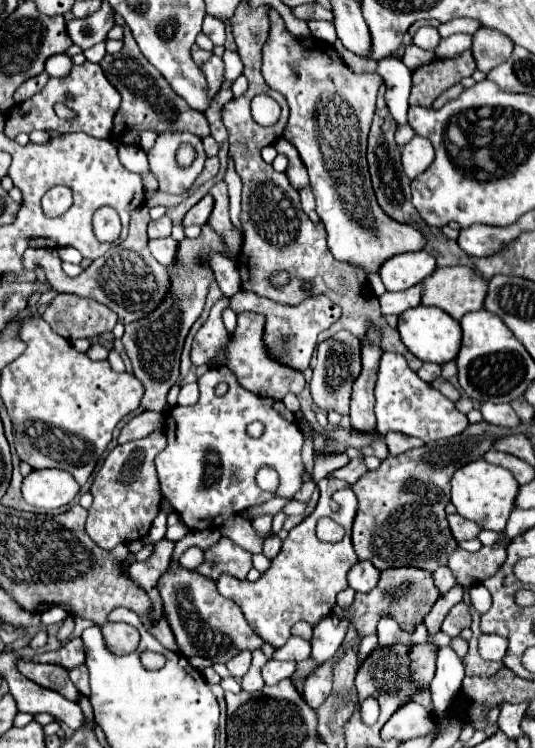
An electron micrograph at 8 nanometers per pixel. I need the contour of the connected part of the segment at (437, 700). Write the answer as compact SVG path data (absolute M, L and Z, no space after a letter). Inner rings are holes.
M450 646L438 650L438 668L430 684L432 704L438 712L444 712L456 698L460 682L464 678L464 664Z

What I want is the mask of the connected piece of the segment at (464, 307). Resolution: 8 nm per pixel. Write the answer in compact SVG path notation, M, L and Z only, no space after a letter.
M466 266L436 268L432 276L424 278L422 286L422 304L442 308L456 320L466 312L480 310L488 290L486 280Z

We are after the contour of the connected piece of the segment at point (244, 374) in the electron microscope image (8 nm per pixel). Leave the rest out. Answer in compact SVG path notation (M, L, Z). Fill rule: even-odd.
M256 312L238 314L236 330L224 348L224 360L226 360L226 366L236 374L238 382L246 390L260 396L272 396L276 400L282 400L284 394L288 392L298 394L304 388L304 374L296 368L280 364L268 354L268 348L264 346L264 324L266 324L266 318L262 314L256 314Z

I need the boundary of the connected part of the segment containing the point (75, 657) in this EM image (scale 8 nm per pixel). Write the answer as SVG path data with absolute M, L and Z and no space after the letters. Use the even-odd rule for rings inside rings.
M74 638L68 640L60 650L56 652L44 652L40 656L34 656L32 662L50 662L50 664L60 664L64 668L76 668L80 664L84 664L84 650L82 650L82 640Z

